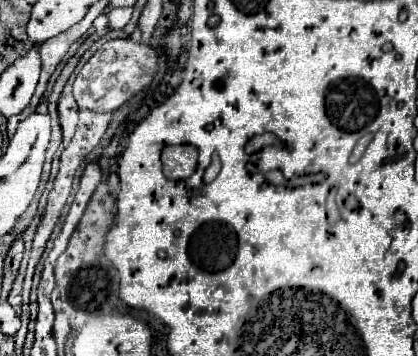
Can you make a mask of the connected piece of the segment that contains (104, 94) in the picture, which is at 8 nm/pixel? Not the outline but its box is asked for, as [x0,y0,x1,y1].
[73,38,159,112]

